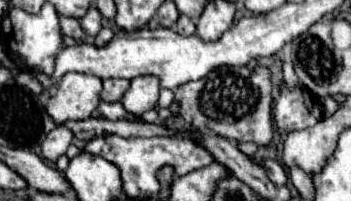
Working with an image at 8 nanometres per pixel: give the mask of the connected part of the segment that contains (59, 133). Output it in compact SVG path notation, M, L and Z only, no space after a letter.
M64 125L52 129L52 131L46 135L44 143L42 143L42 155L44 155L48 161L56 161L60 155L66 153L68 145L72 143L72 137L74 137L72 131L70 131L68 127L64 127Z

